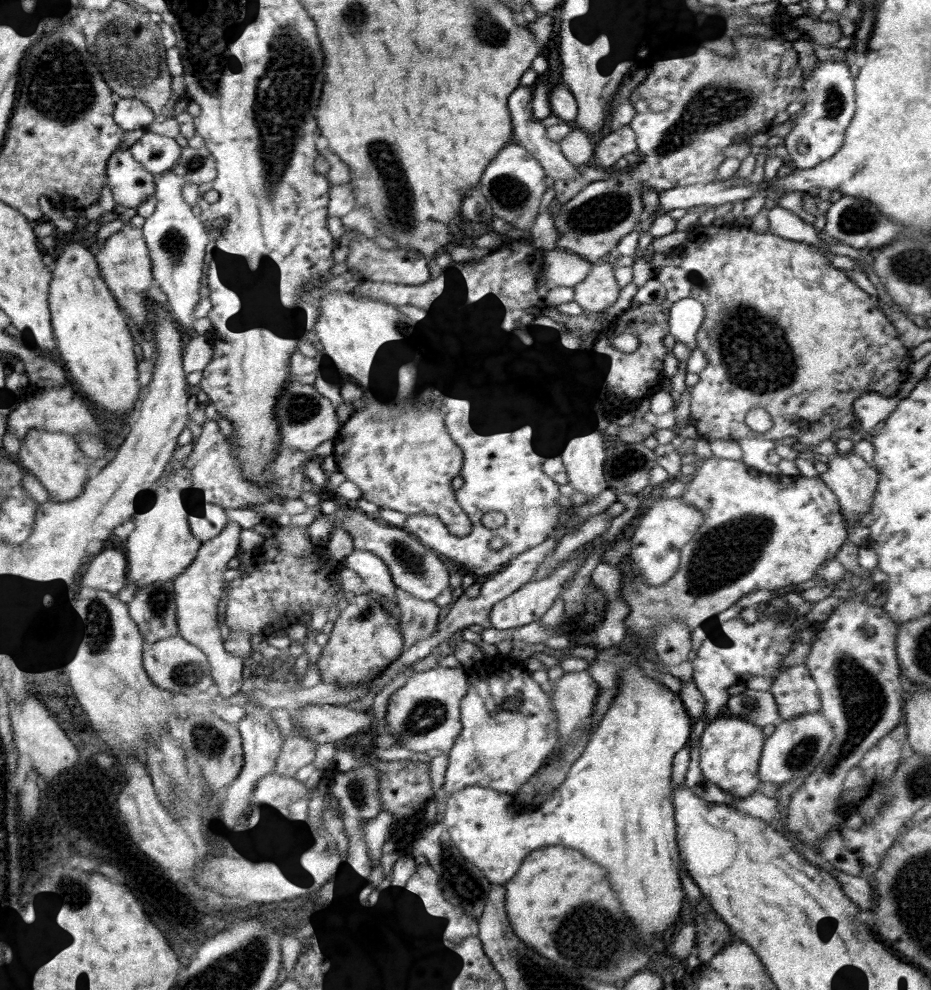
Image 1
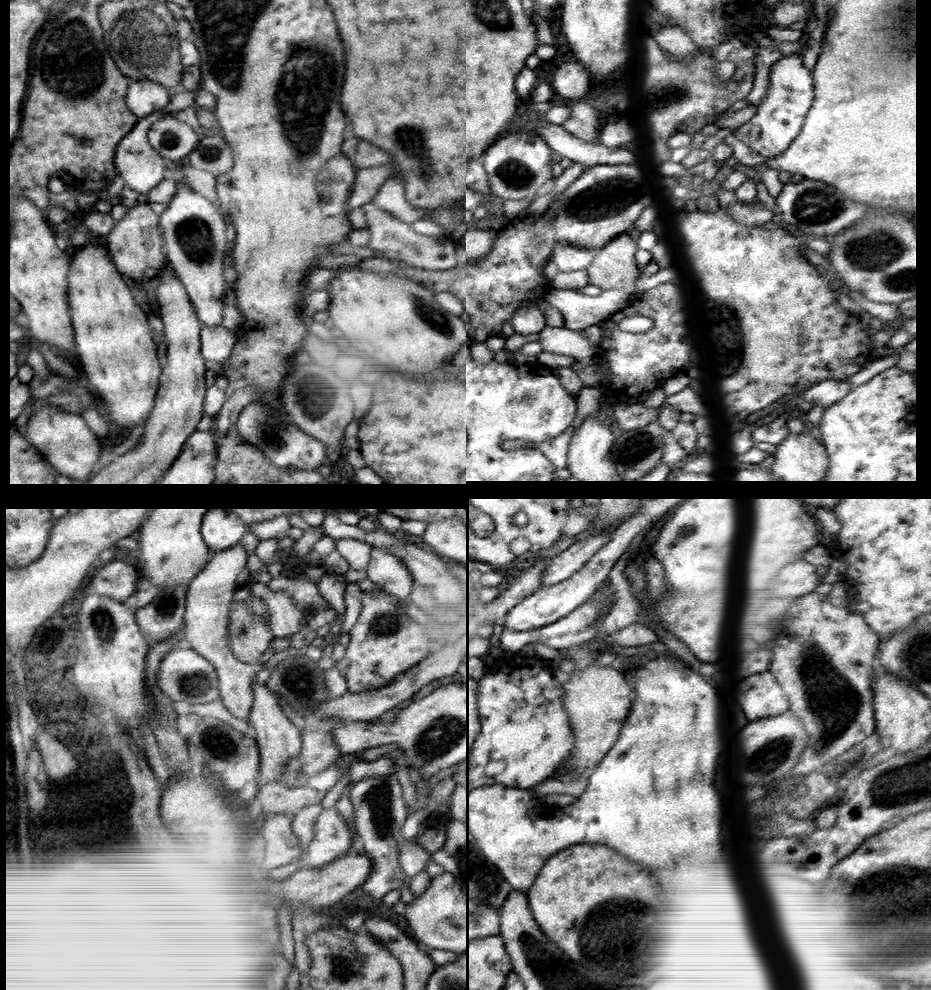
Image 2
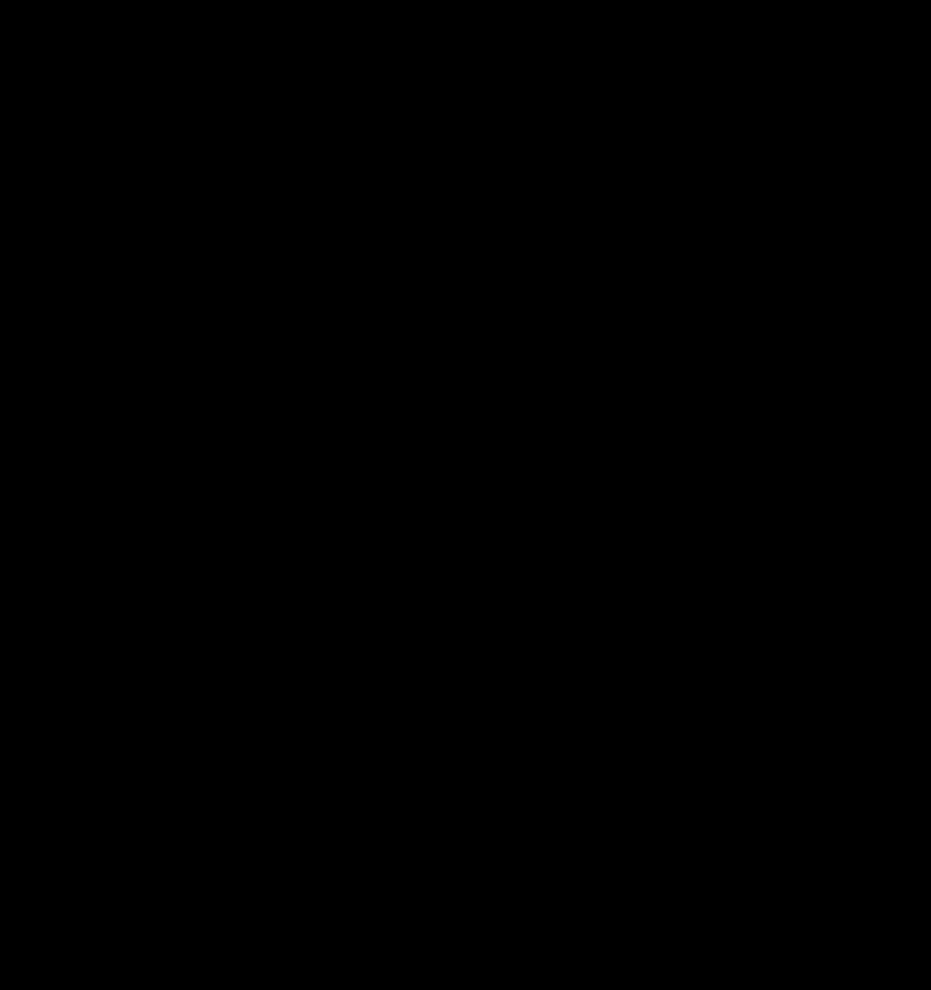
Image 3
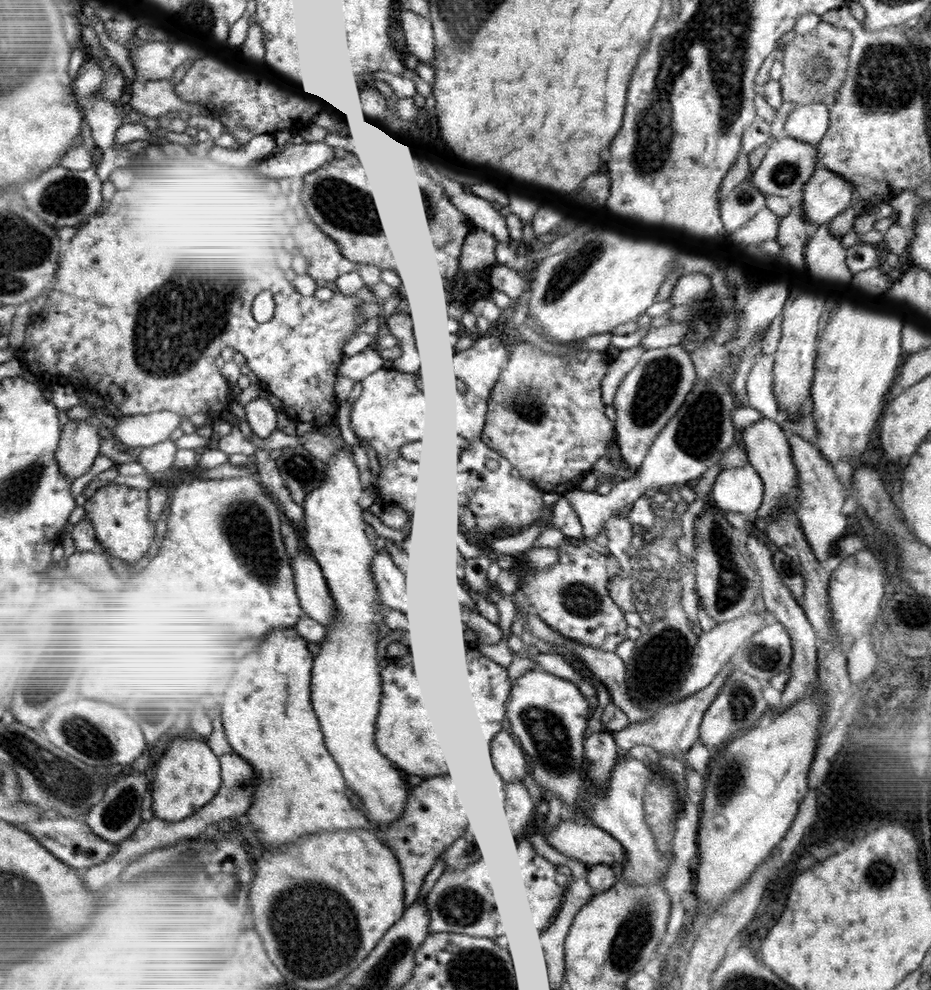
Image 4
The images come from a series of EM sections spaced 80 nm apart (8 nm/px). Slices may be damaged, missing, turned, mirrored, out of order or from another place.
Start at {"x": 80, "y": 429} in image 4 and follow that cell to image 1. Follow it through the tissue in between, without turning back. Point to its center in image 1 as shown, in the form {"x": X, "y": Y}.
{"x": 855, "y": 482}

